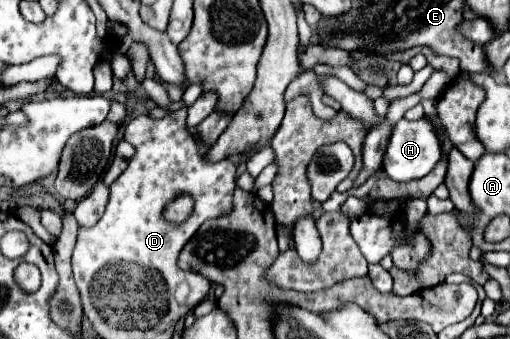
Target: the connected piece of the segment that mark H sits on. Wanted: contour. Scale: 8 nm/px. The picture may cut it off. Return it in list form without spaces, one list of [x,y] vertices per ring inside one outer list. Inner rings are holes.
[[[403,118],[393,128],[393,134],[383,158],[383,170],[397,182],[409,182],[409,180],[427,176],[439,160],[441,160],[441,140],[433,124],[427,118],[421,118],[415,122],[409,122]]]

